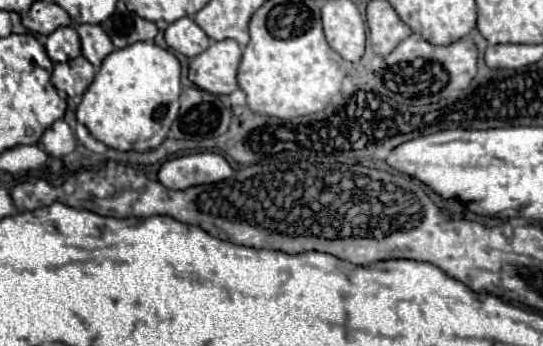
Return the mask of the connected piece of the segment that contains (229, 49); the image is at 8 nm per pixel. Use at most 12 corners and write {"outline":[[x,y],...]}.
{"outline":[[212,43],[190,61],[188,79],[214,95],[238,89],[242,49]]}

